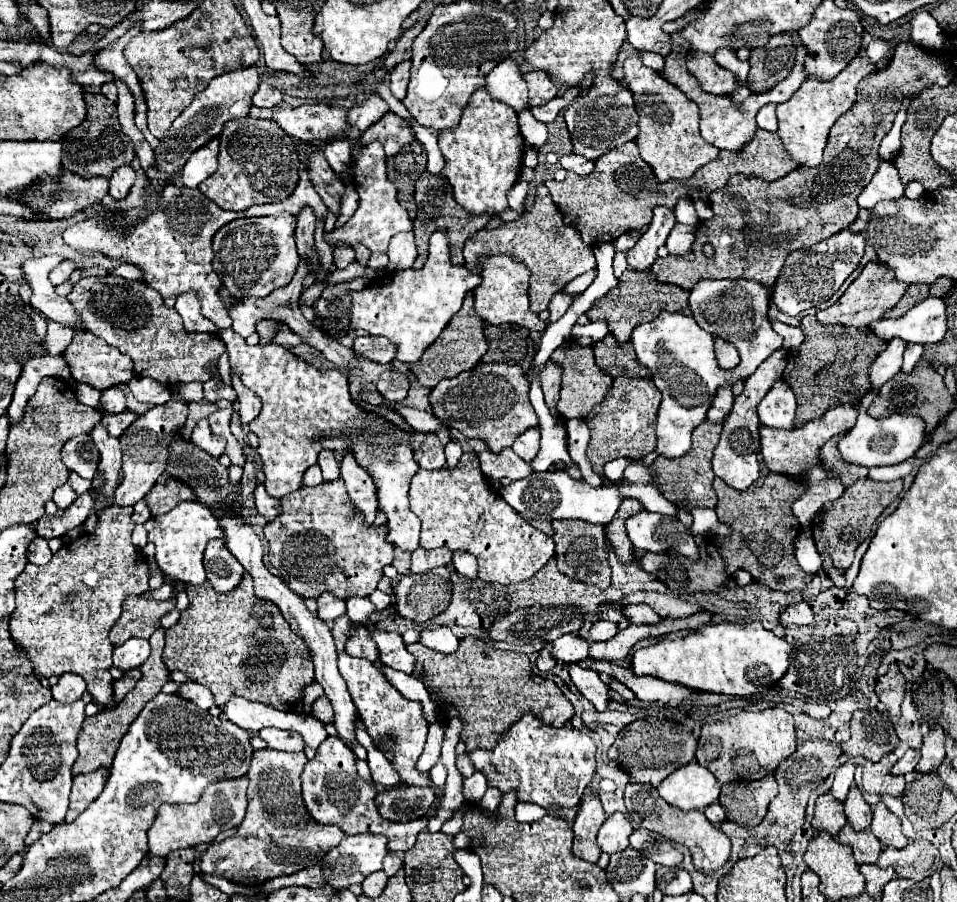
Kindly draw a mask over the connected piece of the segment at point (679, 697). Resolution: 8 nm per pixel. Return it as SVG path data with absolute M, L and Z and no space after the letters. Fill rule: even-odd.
M594 660L590 664L592 670L596 672L604 672L610 678L608 686L612 690L616 690L626 702L638 698L638 700L646 700L646 702L662 702L666 706L678 708L684 702L692 702L694 700L694 692L686 686L676 686L672 682L664 682L660 678L652 678L652 676L636 676L630 668L622 668L614 662L604 662L604 660Z

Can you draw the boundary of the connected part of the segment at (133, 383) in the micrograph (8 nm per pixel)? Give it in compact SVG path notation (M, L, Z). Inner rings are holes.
M132 378L128 382L128 388L130 392L134 394L136 400L140 402L148 402L148 404L164 404L168 402L168 388L166 386L160 386L160 382L152 380L152 378Z

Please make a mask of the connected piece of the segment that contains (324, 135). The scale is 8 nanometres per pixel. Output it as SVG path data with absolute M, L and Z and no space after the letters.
M324 102L278 110L274 120L286 130L286 134L308 142L326 142L328 138L344 136L348 132L348 110Z

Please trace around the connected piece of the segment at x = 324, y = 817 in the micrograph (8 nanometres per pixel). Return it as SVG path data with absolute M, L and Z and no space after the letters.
M328 736L320 744L316 756L308 760L308 764L304 766L300 780L302 780L304 806L308 814L312 816L312 820L320 824L340 826L344 834L364 834L364 832L382 834L388 838L388 848L392 852L406 852L414 846L418 832L426 828L428 816L422 816L408 824L400 824L400 822L390 822L378 814L378 808L374 804L376 784L364 782L358 776L354 752L340 738Z

